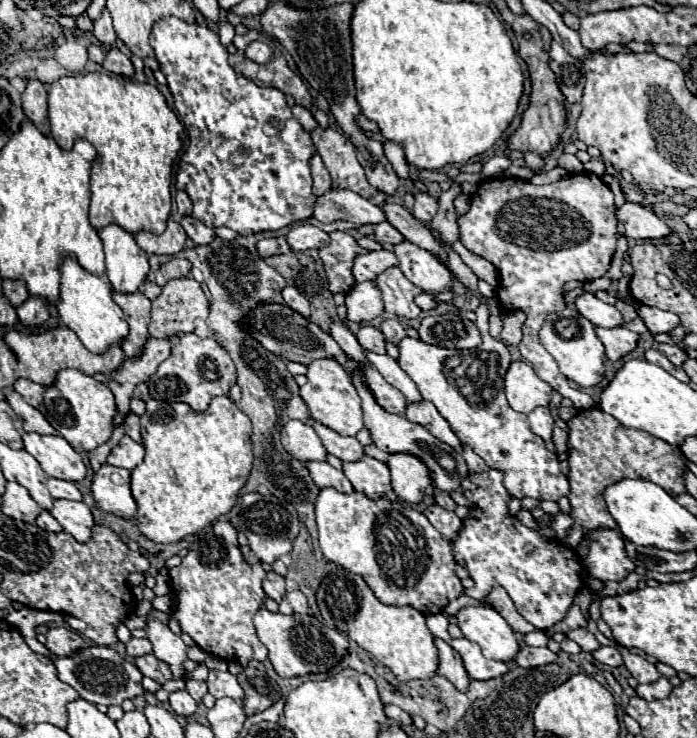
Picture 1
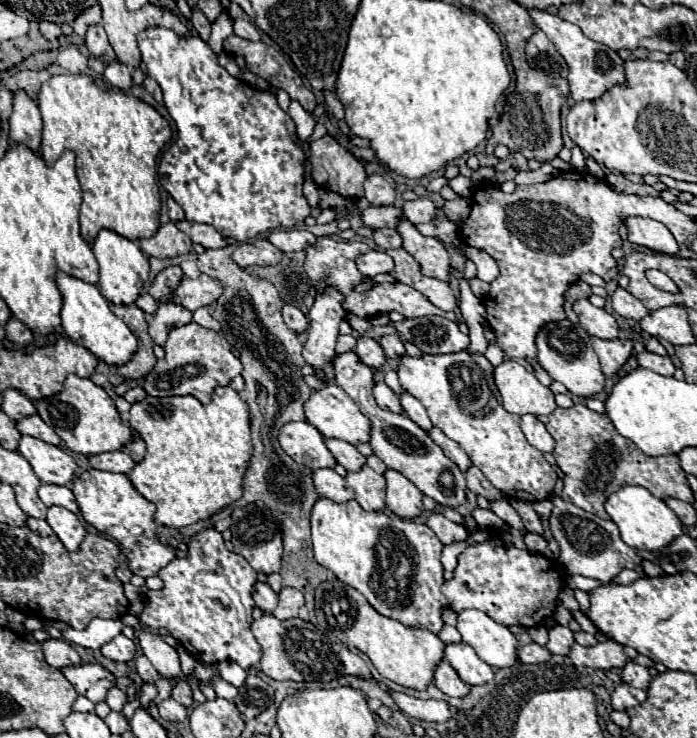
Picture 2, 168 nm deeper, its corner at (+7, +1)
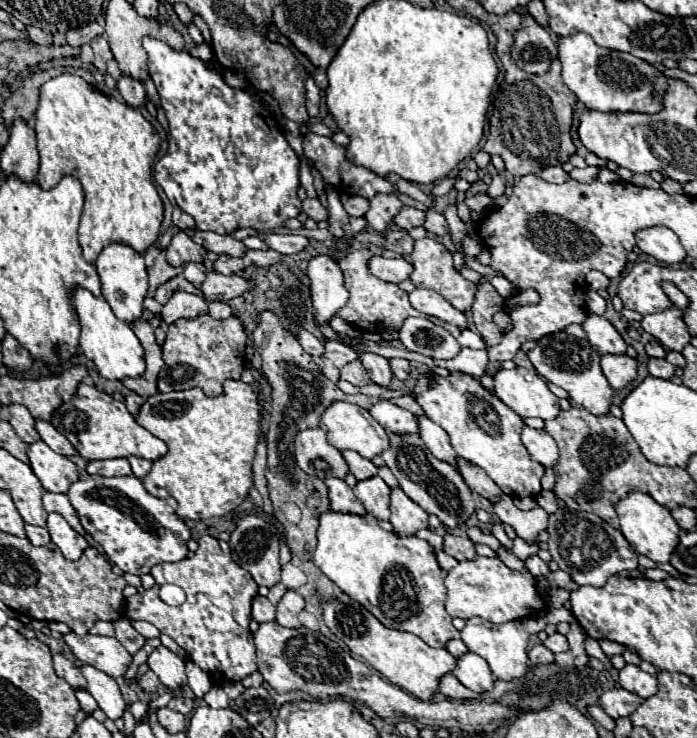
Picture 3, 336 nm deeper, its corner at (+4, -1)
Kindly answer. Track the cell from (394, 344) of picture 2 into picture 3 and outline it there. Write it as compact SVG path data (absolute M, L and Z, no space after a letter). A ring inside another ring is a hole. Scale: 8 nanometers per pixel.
M390 359L390 367L392 367L392 373L396 379L406 381L406 377L410 373L410 363L406 359Z

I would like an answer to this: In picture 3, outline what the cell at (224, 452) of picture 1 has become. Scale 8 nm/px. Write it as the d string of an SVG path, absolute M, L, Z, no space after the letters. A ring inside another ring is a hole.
M228 379L224 383L224 393L218 397L208 397L200 387L156 393L146 399L136 421L168 445L168 453L154 461L152 471L142 479L142 483L150 495L160 497L162 493L168 493L174 497L178 501L176 513L182 519L208 519L226 515L248 497L248 489L252 487L252 461L260 441L260 405L258 393L252 385Z

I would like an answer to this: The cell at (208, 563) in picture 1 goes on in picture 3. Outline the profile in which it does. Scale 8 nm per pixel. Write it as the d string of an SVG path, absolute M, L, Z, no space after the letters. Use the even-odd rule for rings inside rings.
M200 537L194 555L178 563L158 563L150 575L156 579L156 585L126 599L128 619L148 621L158 627L160 633L172 637L188 653L192 663L214 681L242 681L258 669L252 633L248 629L258 585L250 579L248 571L238 567L232 557L220 549L214 537ZM164 583L180 585L186 593L186 603L180 607L166 605L158 597L158 587Z

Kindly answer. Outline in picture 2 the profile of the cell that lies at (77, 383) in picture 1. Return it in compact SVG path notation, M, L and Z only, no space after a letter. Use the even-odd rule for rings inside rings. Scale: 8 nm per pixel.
M69 375L63 383L61 393L37 399L33 403L37 407L37 415L49 427L53 427L53 431L63 439L63 445L73 453L97 455L105 451L117 451L131 441L131 429L123 425L113 399L103 387L95 385L91 379Z

